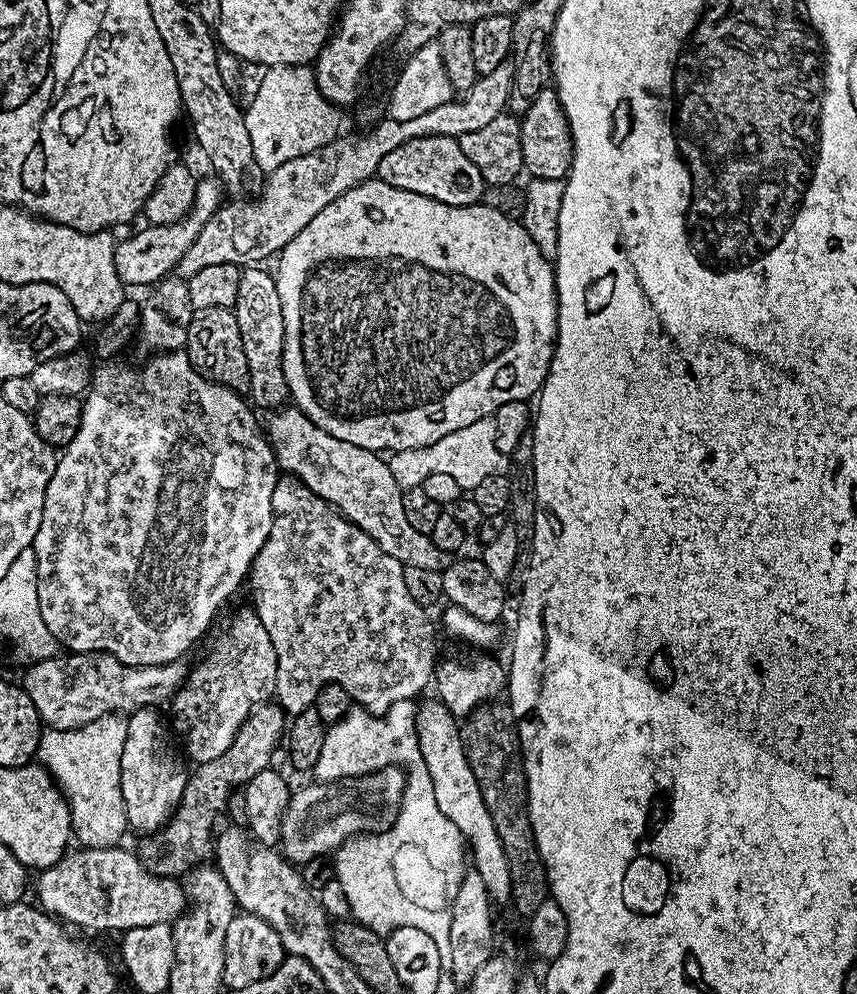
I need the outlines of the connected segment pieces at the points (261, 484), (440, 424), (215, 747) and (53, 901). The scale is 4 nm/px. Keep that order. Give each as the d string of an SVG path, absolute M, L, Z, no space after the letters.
M187 351L166 352L153 355L151 358L143 361L141 368L123 368L120 362L105 363L102 368L97 367L92 373L92 383L83 397L82 403L84 410L82 412L82 422L78 426L78 434L59 453L56 469L46 486L44 495L44 509L42 510L42 522L38 526L38 534L32 543L32 549L36 555L36 581L38 582L38 606L42 614L42 622L50 630L53 641L65 644L69 653L73 652L105 652L114 658L118 658L123 664L129 664L135 668L145 668L146 666L158 666L159 664L169 664L175 660L187 657L187 652L199 642L204 636L204 631L212 624L212 619L216 616L216 611L235 594L240 588L240 583L245 583L246 577L252 571L252 563L262 550L266 538L270 534L272 525L272 499L274 498L274 486L278 479L278 465L276 462L276 453L272 451L272 445L265 433L262 431L262 424L256 421L257 413L250 407L249 401L242 398L241 393L232 392L226 386L215 384L213 380L202 375L199 370L190 362Z
M371 178L352 189L347 189L340 197L330 202L320 213L315 214L309 224L292 240L289 247L281 249L278 259L275 261L274 275L278 286L278 298L282 298L282 318L284 319L284 373L288 382L288 395L291 403L300 411L306 413L310 422L314 422L326 434L334 434L342 442L350 442L354 446L362 446L366 450L377 454L391 454L393 452L410 450L416 447L430 446L438 442L444 435L453 434L470 423L478 422L479 419L491 417L500 406L508 402L531 401L539 393L540 387L544 385L544 379L548 376L548 367L552 361L554 351L553 345L556 342L556 274L553 265L543 256L541 245L532 238L532 234L524 229L523 223L519 219L511 220L504 212L499 212L496 208L487 208L487 203L471 204L470 206L450 206L437 200L426 198L422 194L414 194L410 190L398 190L390 186L385 180Z
M251 607L244 608L228 624L228 629L212 644L212 649L200 660L197 668L189 671L184 687L177 690L170 701L173 720L171 727L180 735L179 743L184 743L183 751L188 751L187 759L193 765L214 762L214 758L222 758L226 750L230 750L230 742L238 734L238 730L248 721L252 709L259 704L271 701L276 694L276 675L278 674L278 654L274 650L274 642L270 642L270 634L266 634L266 626L262 626L262 618Z
M124 846L81 847L79 851L69 851L57 864L39 873L38 904L53 917L92 932L123 934L129 928L174 922L186 910L185 885L171 876L147 872L135 851L127 852Z

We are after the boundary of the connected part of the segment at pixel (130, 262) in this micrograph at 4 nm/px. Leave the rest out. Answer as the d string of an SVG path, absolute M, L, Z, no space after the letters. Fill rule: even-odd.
M197 195L190 214L183 220L178 220L170 225L144 226L141 232L128 236L117 243L114 250L114 270L118 270L118 278L126 286L132 284L140 288L143 284L155 286L169 274L177 271L182 256L189 250L191 244L198 238L199 231L203 224L216 212L222 204L221 198L216 196Z

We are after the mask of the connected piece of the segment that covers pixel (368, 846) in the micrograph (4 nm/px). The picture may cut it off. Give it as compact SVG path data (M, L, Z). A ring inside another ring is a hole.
M403 700L390 706L383 716L373 716L359 706L353 707L337 724L328 728L314 776L317 781L331 782L351 780L354 776L371 776L381 768L399 766L404 769L404 797L398 818L386 831L351 836L341 848L336 849L335 879L342 884L351 915L361 924L379 934L387 934L396 928L421 928L430 934L430 938L434 938L434 946L438 946L441 957L448 958L451 954L449 905L466 871L466 840L458 826L454 826L442 810L438 810L438 802L434 799L434 782L430 782L430 770L426 770L426 762L417 744L417 707L415 701Z

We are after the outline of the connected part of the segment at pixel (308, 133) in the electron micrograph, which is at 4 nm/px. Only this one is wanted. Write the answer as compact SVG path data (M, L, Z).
M277 64L269 67L268 72L260 80L256 93L252 96L248 108L243 109L246 130L250 130L250 146L254 146L254 158L256 165L260 167L261 173L269 174L294 158L316 152L327 146L332 140L341 135L340 116L337 105L331 104L326 97L320 93L316 85L316 73L307 64Z

